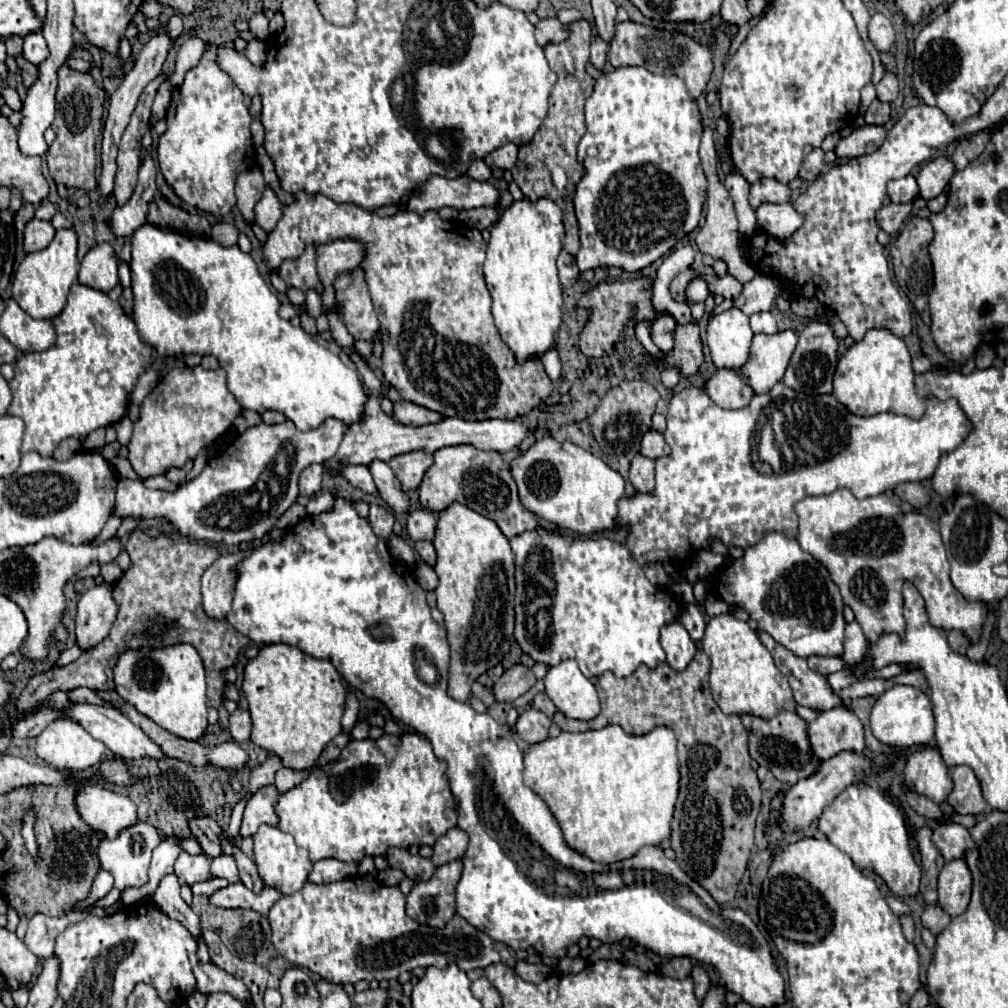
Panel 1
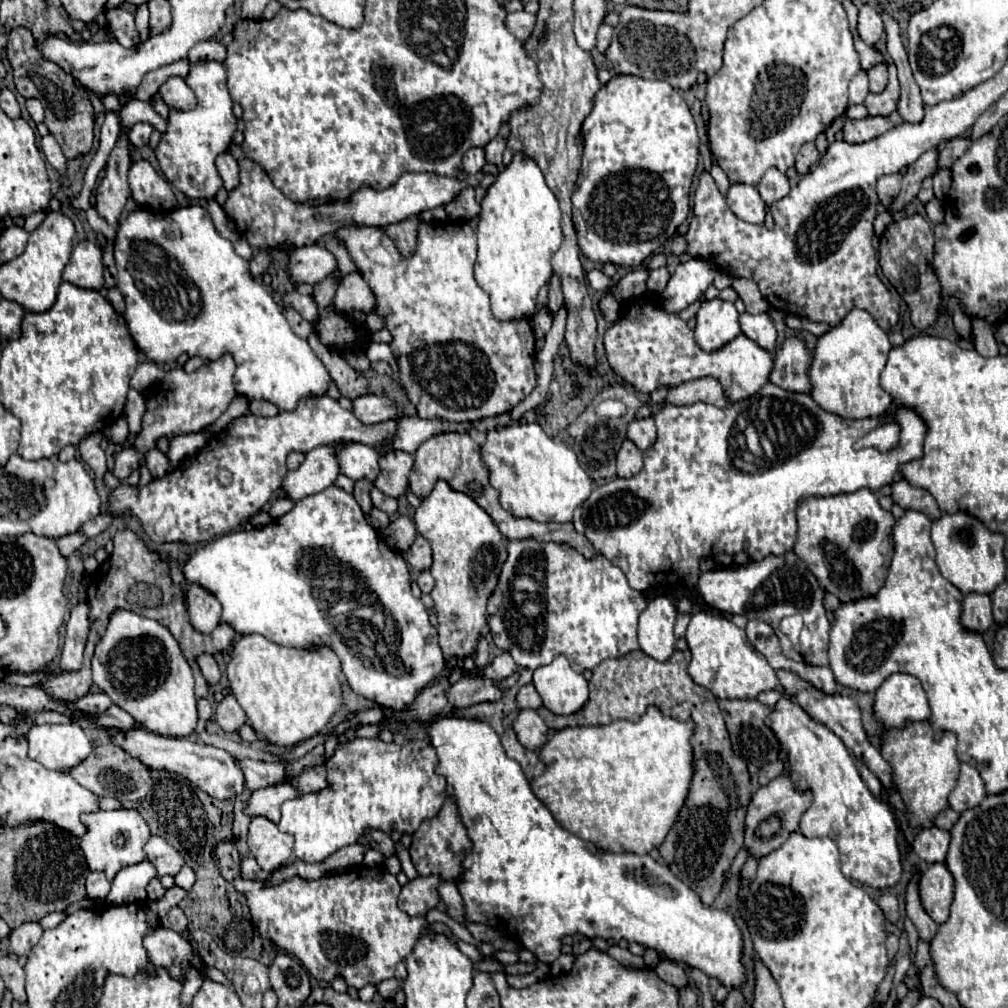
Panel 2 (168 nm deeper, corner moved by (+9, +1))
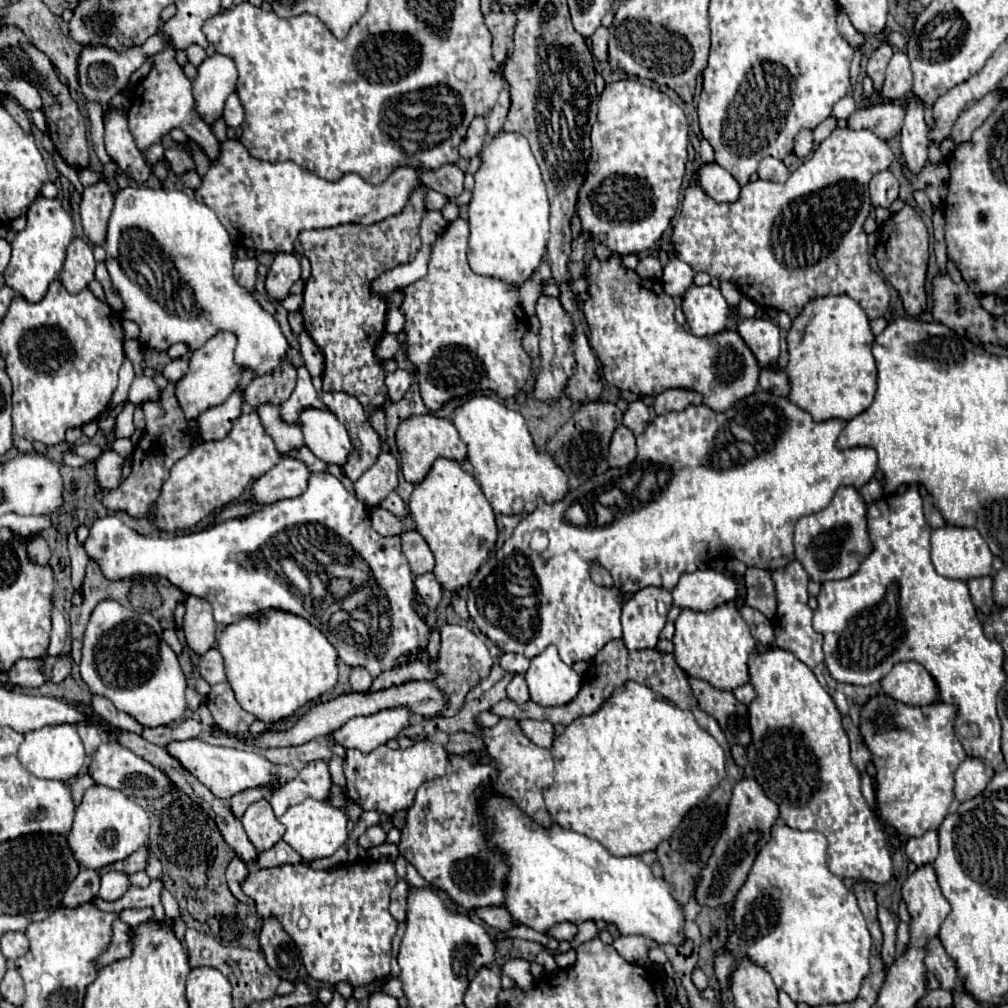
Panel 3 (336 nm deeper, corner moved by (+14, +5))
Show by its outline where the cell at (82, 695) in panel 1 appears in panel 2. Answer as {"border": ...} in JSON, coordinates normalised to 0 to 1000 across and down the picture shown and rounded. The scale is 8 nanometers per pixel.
{"border":[[[102,687],[98,688],[84,688],[82,692],[78,692],[76,696],[72,696],[74,702],[78,702],[78,706],[84,706],[84,708],[100,708],[104,706],[108,700],[110,700],[110,692]]]}

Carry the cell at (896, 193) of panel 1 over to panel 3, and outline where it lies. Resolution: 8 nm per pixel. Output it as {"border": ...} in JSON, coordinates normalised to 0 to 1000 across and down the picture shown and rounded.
{"border":[[[883,169],[871,171],[863,179],[863,198],[865,198],[865,204],[883,206],[883,202],[889,196],[891,196],[891,179],[887,177],[887,173]]]}

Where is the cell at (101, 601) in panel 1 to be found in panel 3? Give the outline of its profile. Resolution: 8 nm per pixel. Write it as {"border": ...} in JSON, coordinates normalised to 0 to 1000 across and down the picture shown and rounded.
{"border":[[[60,651],[58,655],[56,655],[56,659],[54,659],[54,663],[52,663],[52,671],[50,671],[50,675],[54,677],[54,679],[60,679],[63,673],[67,673],[69,671],[69,655],[65,653],[65,651]]]}

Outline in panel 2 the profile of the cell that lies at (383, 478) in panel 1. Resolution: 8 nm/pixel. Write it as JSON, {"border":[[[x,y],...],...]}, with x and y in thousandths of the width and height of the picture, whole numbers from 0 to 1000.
{"border":[[[336,438],[340,444],[336,444],[336,462],[340,464],[340,470],[348,476],[368,476],[372,478],[376,472],[376,450],[362,440],[354,438]]]}

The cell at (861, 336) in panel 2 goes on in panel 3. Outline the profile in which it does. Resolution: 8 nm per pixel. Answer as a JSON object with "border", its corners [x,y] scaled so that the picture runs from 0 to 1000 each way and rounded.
{"border":[[[839,292],[831,294],[813,294],[804,298],[796,310],[786,317],[786,325],[782,327],[782,361],[780,361],[780,373],[784,379],[784,391],[782,397],[802,409],[808,419],[817,417],[845,417],[851,413],[851,409],[857,409],[869,389],[869,361],[863,347],[863,341],[867,339],[867,331],[861,323],[861,313],[855,310],[853,302],[847,300]]]}

